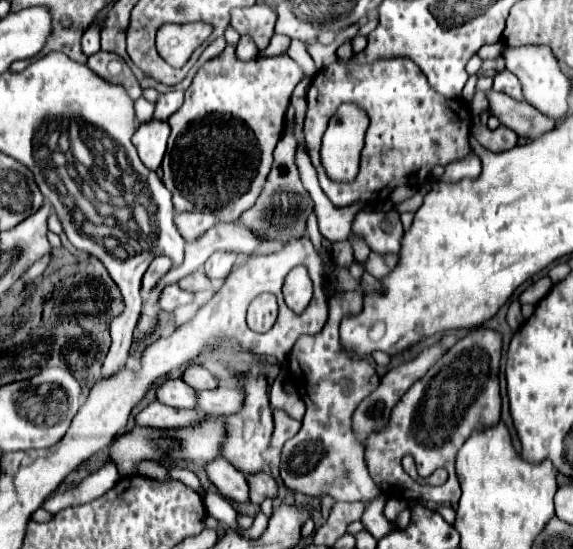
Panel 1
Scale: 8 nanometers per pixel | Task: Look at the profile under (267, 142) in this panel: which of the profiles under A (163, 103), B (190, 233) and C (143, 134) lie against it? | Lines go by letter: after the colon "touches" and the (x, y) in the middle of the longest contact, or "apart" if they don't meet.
A: touches (179, 107)
B: touches (199, 210)
C: touches (166, 144)

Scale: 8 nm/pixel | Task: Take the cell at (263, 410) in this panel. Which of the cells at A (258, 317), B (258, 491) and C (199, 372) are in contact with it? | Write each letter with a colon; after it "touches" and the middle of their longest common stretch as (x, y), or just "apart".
A: apart
B: touches (258, 472)
C: apart

